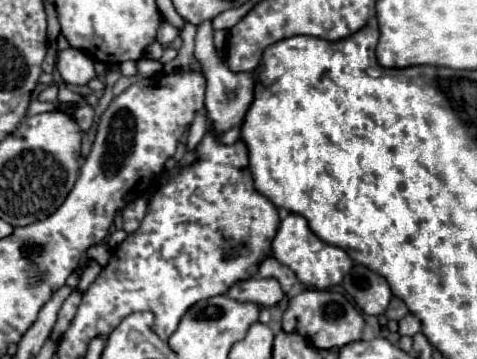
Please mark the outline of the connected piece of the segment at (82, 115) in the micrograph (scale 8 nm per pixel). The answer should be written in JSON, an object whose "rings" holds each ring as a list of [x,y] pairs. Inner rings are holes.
{"rings":[[[83,105],[83,107],[79,107],[79,109],[75,111],[73,117],[75,117],[75,121],[79,123],[81,131],[87,133],[89,127],[91,127],[91,123],[93,123],[93,109],[91,109],[89,105]]]}

